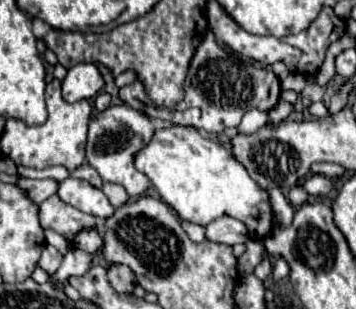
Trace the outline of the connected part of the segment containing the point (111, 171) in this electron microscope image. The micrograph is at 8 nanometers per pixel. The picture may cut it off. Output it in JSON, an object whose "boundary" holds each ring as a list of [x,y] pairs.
{"boundary":[[[124,103],[116,107],[108,107],[90,121],[86,159],[100,173],[104,181],[122,185],[130,197],[138,199],[152,187],[152,183],[148,181],[148,177],[144,177],[144,173],[140,173],[134,167],[134,157],[140,149],[144,149],[144,145],[148,145],[152,133],[156,133],[156,125],[146,113],[140,113],[138,109],[132,109],[130,105]]]}

